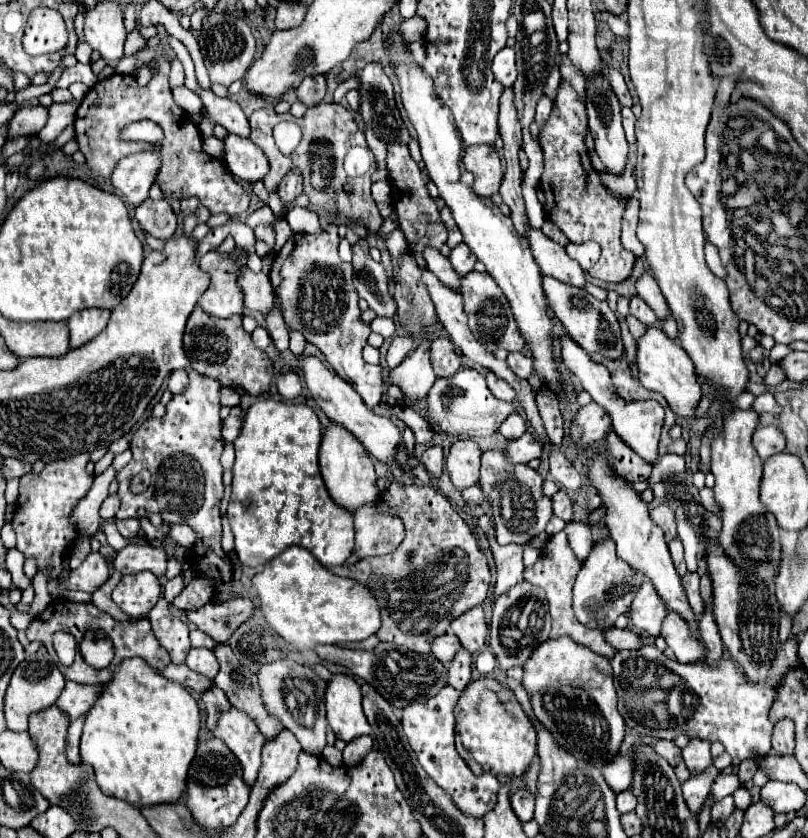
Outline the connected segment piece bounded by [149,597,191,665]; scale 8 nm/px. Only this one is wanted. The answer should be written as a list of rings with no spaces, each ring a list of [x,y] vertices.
[[[163,597],[155,603],[153,611],[149,611],[149,621],[153,625],[155,637],[169,651],[171,661],[181,665],[187,657],[187,651],[191,649],[187,625],[169,611],[169,603]]]

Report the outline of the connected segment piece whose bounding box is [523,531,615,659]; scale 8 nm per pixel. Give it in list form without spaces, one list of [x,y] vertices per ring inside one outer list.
[[[563,531],[551,535],[537,559],[537,563],[533,567],[525,567],[523,571],[523,579],[545,589],[547,593],[547,599],[549,599],[549,613],[551,613],[551,621],[553,621],[553,629],[551,629],[551,637],[557,639],[557,637],[563,637],[563,635],[569,635],[573,637],[573,641],[589,647],[593,653],[605,657],[605,659],[611,659],[615,655],[615,647],[607,643],[605,639],[605,629],[589,629],[585,625],[581,625],[575,617],[575,611],[573,611],[573,585],[575,585],[575,579],[577,579],[577,573],[579,573],[581,565],[577,561],[577,557],[573,555],[571,547],[569,547],[569,541],[567,541],[567,535]]]

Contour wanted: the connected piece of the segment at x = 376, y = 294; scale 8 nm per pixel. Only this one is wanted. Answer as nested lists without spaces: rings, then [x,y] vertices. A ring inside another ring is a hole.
[[[361,239],[353,247],[353,269],[359,297],[365,299],[379,317],[395,317],[397,305],[389,291],[389,273],[371,259],[367,239]]]

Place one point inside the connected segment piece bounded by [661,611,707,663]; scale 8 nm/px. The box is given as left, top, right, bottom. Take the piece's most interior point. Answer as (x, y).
(688, 649)

